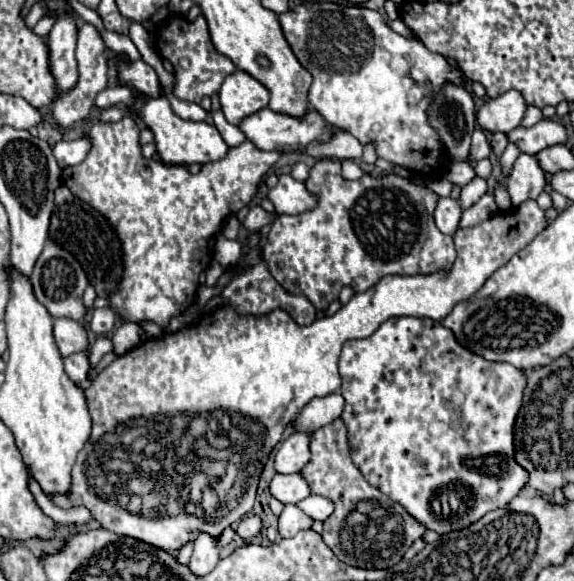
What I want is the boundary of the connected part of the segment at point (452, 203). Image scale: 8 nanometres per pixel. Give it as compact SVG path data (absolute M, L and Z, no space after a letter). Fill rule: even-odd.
M440 198L434 210L434 222L442 234L454 234L458 230L462 208L454 198Z

